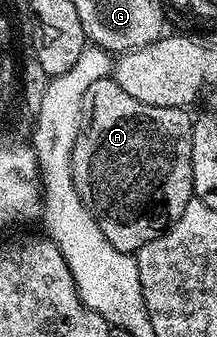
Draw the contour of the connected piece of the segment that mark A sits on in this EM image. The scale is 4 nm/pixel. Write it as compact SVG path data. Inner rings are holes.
M115 78L94 82L90 93L90 104L91 108L88 116L90 124L85 123L81 127L80 137L74 146L74 154L72 155L74 180L81 198L84 199L84 205L91 210L93 218L102 230L102 234L106 234L110 246L114 246L123 252L135 254L139 252L142 246L146 246L146 242L157 240L166 229L172 227L174 222L178 222L178 218L182 218L186 206L194 198L192 191L192 126L194 120L193 117L187 116L189 113L185 109L171 108L170 106L146 106L146 102L138 102L138 98L130 98L130 94L126 94L126 90L122 90L122 86L118 86Z

